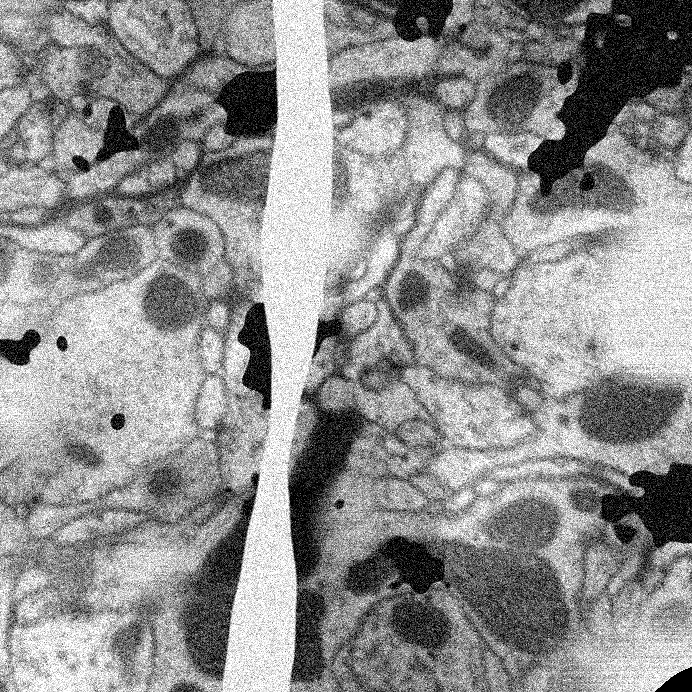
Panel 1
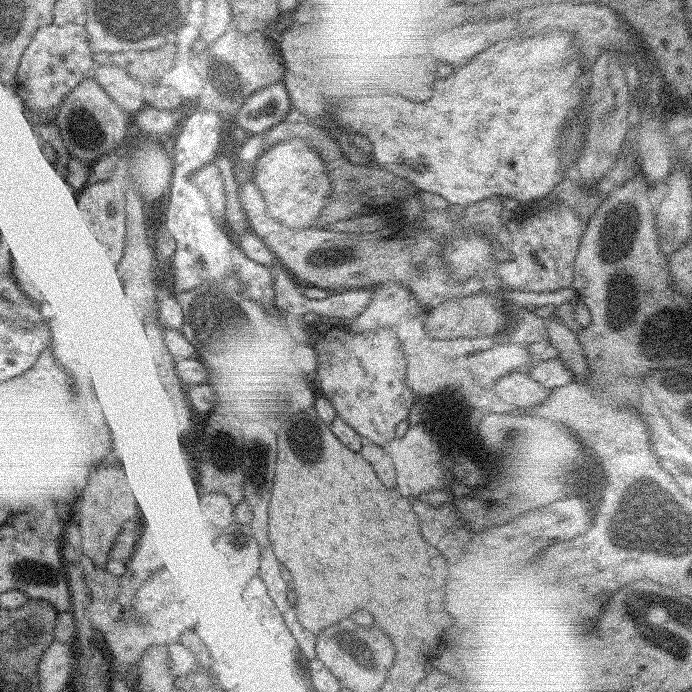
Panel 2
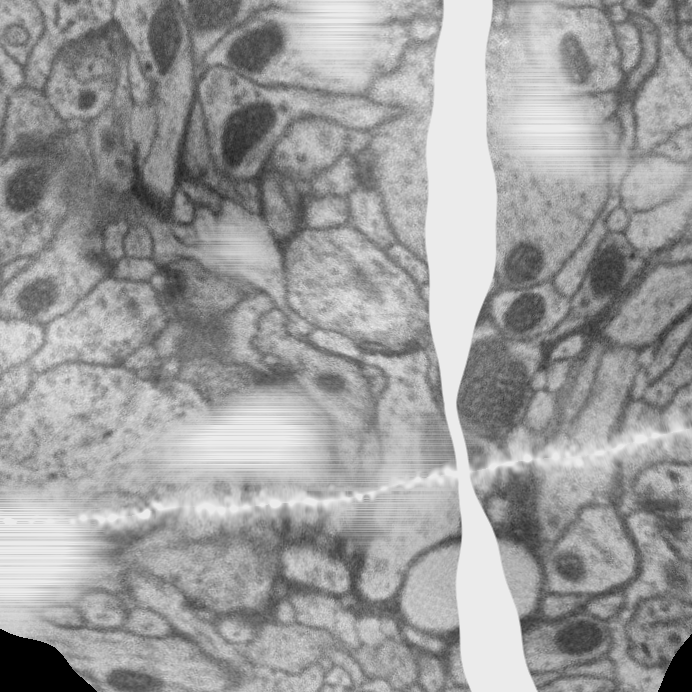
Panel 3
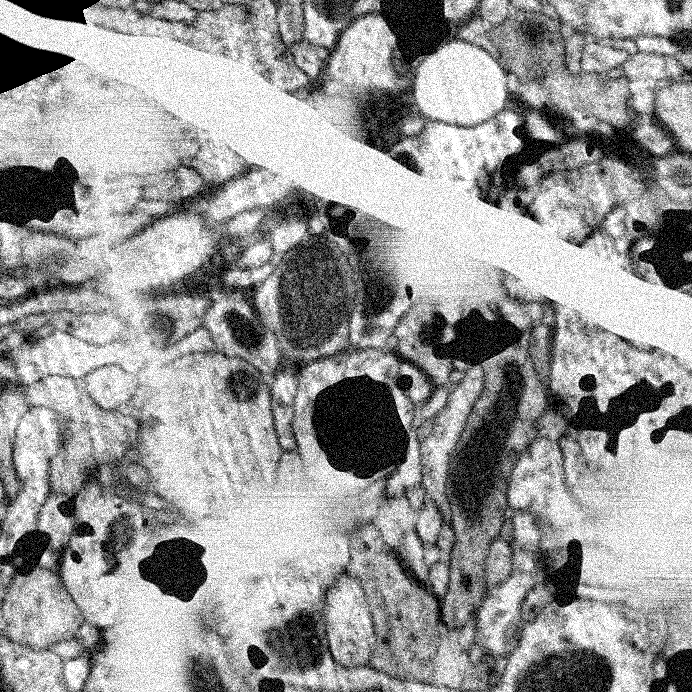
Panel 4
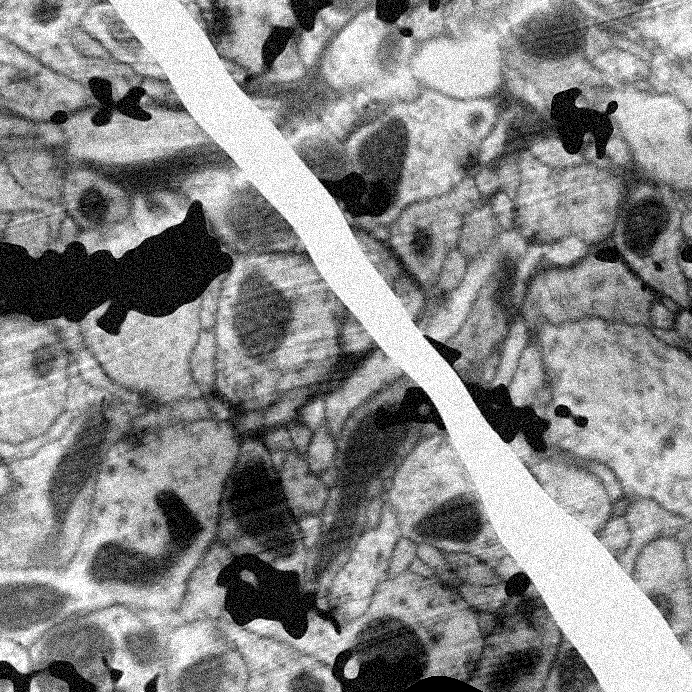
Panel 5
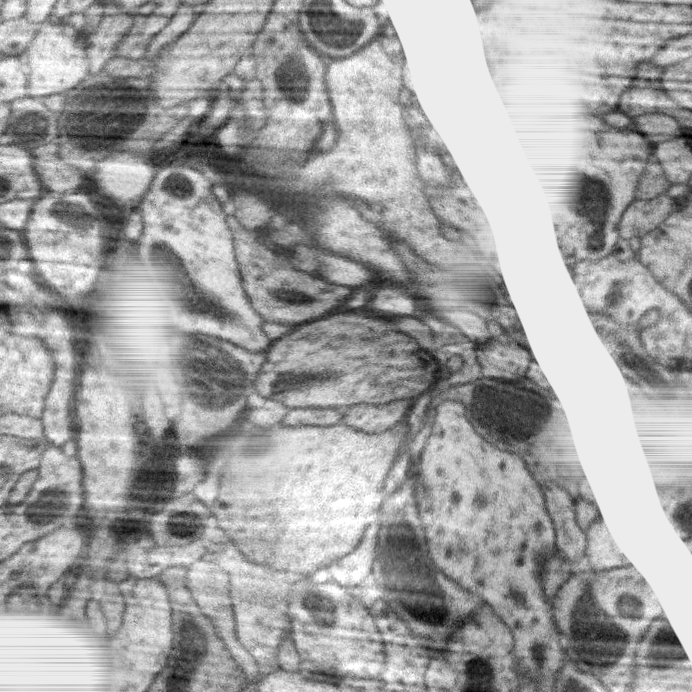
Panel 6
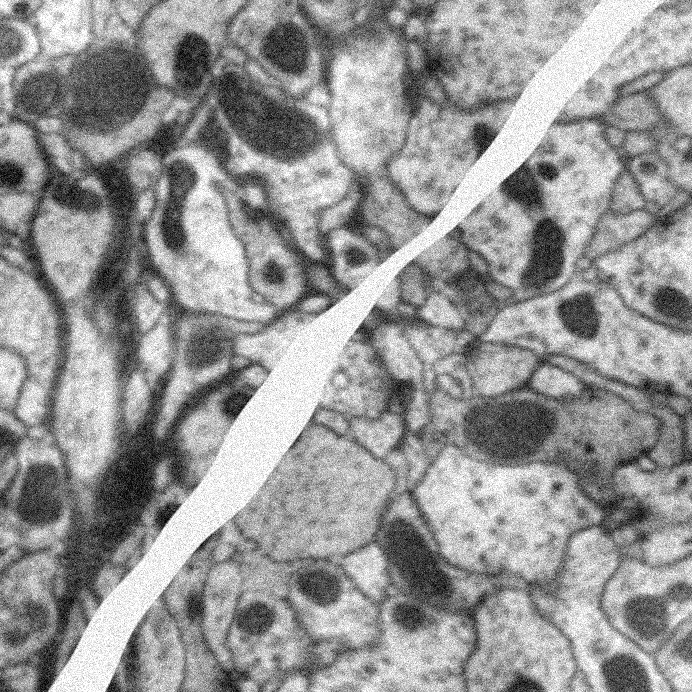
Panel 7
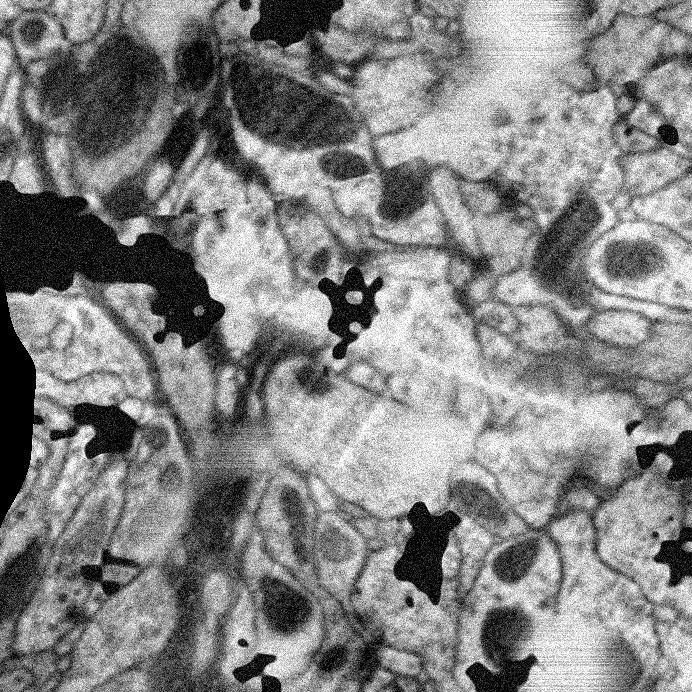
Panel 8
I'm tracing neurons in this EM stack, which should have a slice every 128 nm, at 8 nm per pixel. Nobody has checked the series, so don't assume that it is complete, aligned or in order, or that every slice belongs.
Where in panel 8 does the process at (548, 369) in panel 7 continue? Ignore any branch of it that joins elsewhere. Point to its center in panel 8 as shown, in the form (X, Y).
(621, 328)

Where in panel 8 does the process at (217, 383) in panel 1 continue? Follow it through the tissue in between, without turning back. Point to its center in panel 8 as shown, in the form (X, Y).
(431, 396)

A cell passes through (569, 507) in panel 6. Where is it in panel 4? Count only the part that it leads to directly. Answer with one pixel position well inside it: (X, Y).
(350, 629)

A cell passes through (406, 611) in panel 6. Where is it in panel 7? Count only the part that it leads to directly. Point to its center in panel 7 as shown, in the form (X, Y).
(418, 569)

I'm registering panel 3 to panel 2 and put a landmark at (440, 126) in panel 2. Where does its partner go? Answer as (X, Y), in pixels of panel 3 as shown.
(128, 460)

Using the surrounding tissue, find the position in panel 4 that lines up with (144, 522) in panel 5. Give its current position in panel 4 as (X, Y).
(273, 610)

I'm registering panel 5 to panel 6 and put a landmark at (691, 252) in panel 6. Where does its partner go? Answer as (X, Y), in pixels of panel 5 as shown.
(415, 611)

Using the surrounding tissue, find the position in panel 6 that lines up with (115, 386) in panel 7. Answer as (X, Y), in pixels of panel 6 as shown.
(130, 400)

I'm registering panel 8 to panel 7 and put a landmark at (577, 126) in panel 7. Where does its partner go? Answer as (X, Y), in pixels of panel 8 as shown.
(550, 88)

